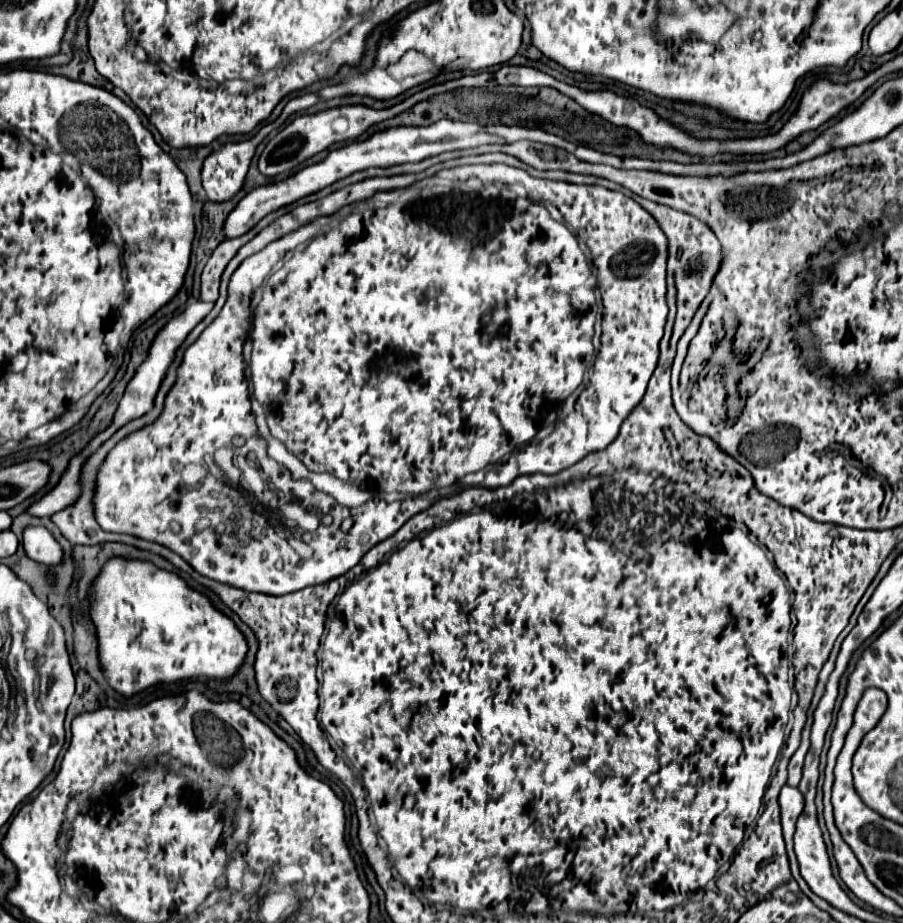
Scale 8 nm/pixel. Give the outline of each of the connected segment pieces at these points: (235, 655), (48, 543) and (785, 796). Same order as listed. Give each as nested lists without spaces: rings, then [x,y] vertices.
[[[108,559],[90,585],[88,603],[88,615],[98,635],[100,669],[108,685],[124,697],[132,697],[158,683],[176,683],[194,675],[206,675],[214,681],[228,681],[246,661],[248,643],[236,623],[218,611],[210,597],[190,589],[182,577],[172,571],[160,571],[160,567],[148,563],[146,559]]]
[[[26,527],[22,531],[22,545],[30,559],[46,565],[56,565],[62,559],[62,549],[46,527]]]
[[[784,785],[780,791],[780,819],[782,819],[782,829],[784,829],[784,839],[788,843],[788,849],[792,845],[792,835],[794,835],[794,825],[800,815],[800,791],[796,787]]]

